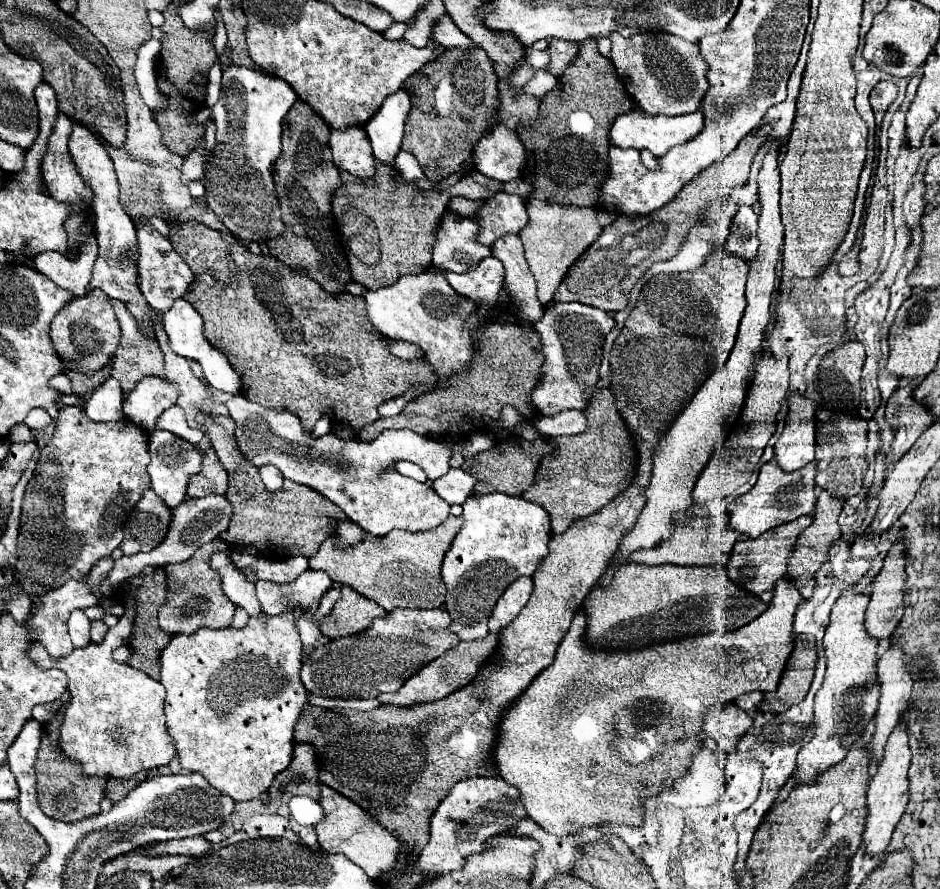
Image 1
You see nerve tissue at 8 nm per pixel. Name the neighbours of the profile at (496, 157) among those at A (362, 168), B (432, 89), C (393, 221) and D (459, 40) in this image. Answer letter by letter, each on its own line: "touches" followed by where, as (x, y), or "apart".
A: apart
B: touches (474, 145)
C: touches (488, 176)
D: apart

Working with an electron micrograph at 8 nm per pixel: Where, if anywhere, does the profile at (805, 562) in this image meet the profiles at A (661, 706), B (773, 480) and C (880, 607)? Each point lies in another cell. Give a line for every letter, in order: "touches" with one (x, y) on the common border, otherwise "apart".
A: touches (795, 587)
B: touches (814, 506)
C: apart

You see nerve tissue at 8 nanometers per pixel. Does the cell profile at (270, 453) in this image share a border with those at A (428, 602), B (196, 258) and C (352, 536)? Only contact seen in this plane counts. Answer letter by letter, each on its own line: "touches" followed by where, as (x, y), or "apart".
A: touches (405, 530)
B: touches (277, 409)
C: touches (356, 523)

